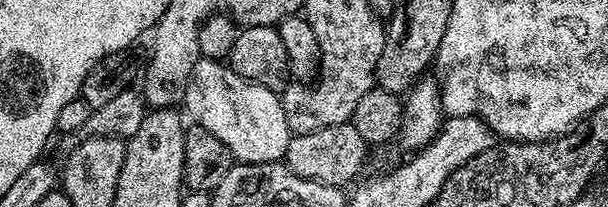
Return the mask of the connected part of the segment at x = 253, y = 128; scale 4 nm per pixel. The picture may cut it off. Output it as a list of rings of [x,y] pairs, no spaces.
[[[201,57],[191,72],[181,104],[183,110],[184,108],[186,110],[184,110],[186,117],[224,142],[236,161],[247,164],[268,164],[278,163],[284,159],[293,133],[289,130],[280,95],[274,89],[249,83],[247,79],[241,78],[228,63]]]

